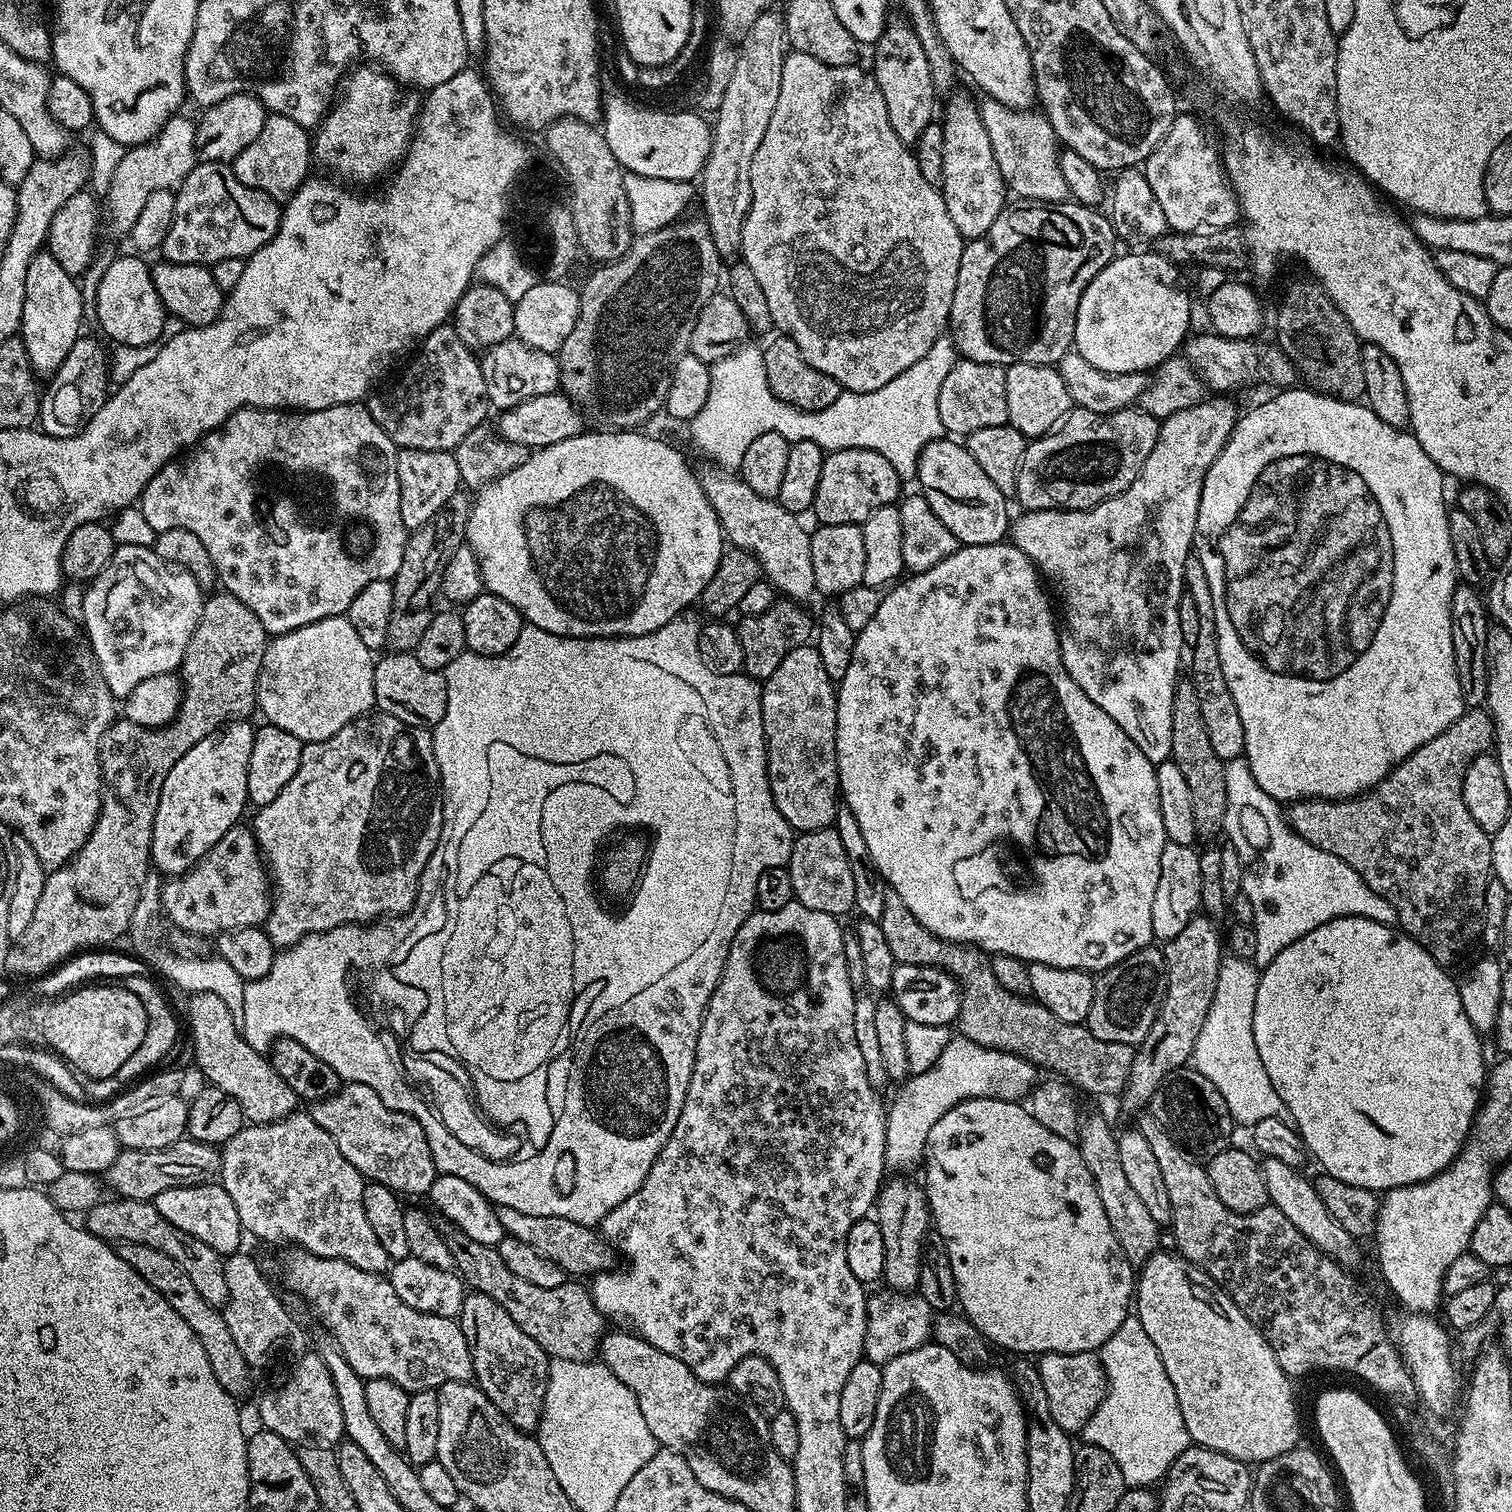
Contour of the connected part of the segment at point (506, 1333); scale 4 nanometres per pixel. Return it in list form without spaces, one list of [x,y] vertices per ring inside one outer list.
[[[481,1292],[465,1295],[458,1323],[462,1334],[466,1334],[466,1346],[470,1346],[475,1383],[518,1431],[535,1433],[546,1402],[550,1357],[506,1314],[506,1306]]]

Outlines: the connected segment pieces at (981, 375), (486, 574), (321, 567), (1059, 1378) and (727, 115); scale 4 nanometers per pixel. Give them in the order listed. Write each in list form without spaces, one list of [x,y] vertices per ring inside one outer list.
[[[957,359],[950,374],[946,374],[946,379],[942,381],[942,390],[938,390],[938,418],[942,418],[945,433],[955,434],[960,438],[967,437],[974,430],[982,430],[982,426],[1007,424],[1004,368],[999,364]]]
[[[585,430],[574,438],[566,438],[562,442],[554,442],[554,446],[546,446],[545,448],[537,448],[526,458],[526,462],[522,462],[522,466],[518,466],[514,470],[510,470],[506,474],[499,476],[494,482],[490,482],[484,488],[479,489],[475,493],[472,509],[470,510],[470,518],[466,522],[466,534],[464,539],[467,547],[474,550],[474,554],[478,558],[480,573],[484,579],[484,587],[489,593],[498,598],[502,598],[506,602],[510,602],[510,606],[514,606],[514,610],[518,610],[518,614],[524,617],[525,621],[533,628],[541,628],[550,634],[558,634],[559,636],[585,636],[586,638],[594,638],[595,636],[641,636],[642,634],[650,634],[654,630],[658,630],[662,626],[666,626],[666,622],[670,622],[675,616],[681,615],[691,604],[695,605],[700,599],[700,595],[706,590],[706,582],[710,582],[710,578],[714,578],[714,570],[718,570],[718,562],[722,558],[726,547],[726,537],[724,531],[720,528],[718,518],[714,514],[714,510],[710,506],[710,502],[706,498],[706,494],[700,485],[700,477],[695,471],[688,469],[688,460],[672,445],[667,444],[664,440],[655,440],[652,436],[643,436],[640,430]]]
[[[360,402],[339,404],[313,412],[239,408],[234,414],[230,414],[230,418],[226,418],[226,422],[219,424],[214,431],[207,432],[187,455],[170,461],[165,468],[158,470],[158,474],[154,474],[144,488],[138,507],[142,518],[146,518],[146,522],[150,522],[150,526],[154,526],[157,533],[181,528],[190,530],[190,534],[197,536],[198,542],[206,546],[206,554],[210,554],[219,587],[241,600],[258,618],[258,622],[262,622],[269,634],[273,637],[280,636],[328,616],[345,615],[350,602],[358,598],[358,590],[362,590],[362,586],[370,586],[370,582],[379,580],[392,581],[398,574],[398,566],[402,566],[402,550],[410,532],[402,522],[396,469],[397,451],[396,443],[390,438],[390,434],[386,434],[386,430],[382,430],[382,426],[374,422],[367,407]]]
[[[1046,1352],[1039,1357],[1038,1367],[1042,1390],[1046,1390],[1046,1402],[1050,1402],[1050,1414],[1054,1414],[1054,1422],[1058,1422],[1058,1426],[1062,1426],[1066,1433],[1079,1433],[1108,1392],[1108,1375],[1104,1373],[1099,1355],[1096,1352]]]
[[[766,10],[747,28],[743,36],[745,38],[741,44],[738,44],[736,65],[730,82],[727,83],[722,104],[714,113],[712,149],[698,180],[698,200],[704,203],[702,216],[708,221],[708,229],[710,236],[714,238],[714,246],[724,258],[732,255],[735,257],[740,251],[742,226],[746,222],[746,214],[752,205],[750,166],[754,166],[754,154],[758,154],[758,146],[762,146],[762,138],[766,138],[766,126],[770,126],[770,114],[774,114],[774,106],[778,102],[778,90],[782,86],[782,66],[786,55],[784,17],[777,11]]]

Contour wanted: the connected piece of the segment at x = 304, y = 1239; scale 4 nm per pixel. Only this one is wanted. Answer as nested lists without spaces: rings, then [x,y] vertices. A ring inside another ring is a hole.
[[[297,1110],[281,1120],[248,1124],[238,1130],[234,1138],[222,1145],[218,1180],[226,1194],[230,1194],[234,1210],[238,1210],[243,1231],[268,1242],[290,1242],[289,1245],[304,1248],[318,1257],[345,1260],[350,1266],[358,1266],[358,1270],[383,1273],[389,1267],[386,1250],[382,1250],[362,1206],[364,1177],[346,1162],[334,1138],[307,1111]]]

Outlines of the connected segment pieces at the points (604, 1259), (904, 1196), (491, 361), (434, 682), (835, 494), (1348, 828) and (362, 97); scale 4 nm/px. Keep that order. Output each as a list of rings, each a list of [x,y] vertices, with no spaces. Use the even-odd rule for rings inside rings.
[[[510,1206],[497,1207],[498,1222],[502,1222],[505,1233],[518,1242],[527,1242],[538,1254],[550,1258],[550,1262],[558,1262],[566,1274],[576,1278],[591,1277],[597,1272],[606,1272],[613,1267],[613,1249],[595,1227],[578,1222],[570,1222],[570,1218],[554,1218],[538,1214],[522,1214],[522,1210],[514,1210]]]
[[[906,1178],[885,1179],[874,1205],[874,1219],[882,1230],[886,1246],[886,1266],[883,1283],[889,1289],[905,1294],[911,1293],[920,1283],[920,1266],[924,1258],[924,1242],[930,1231],[928,1197],[923,1187]]]
[[[513,338],[484,349],[479,357],[482,378],[486,378],[488,403],[493,409],[513,408],[535,396],[560,388],[560,362],[551,352],[534,350]]]
[[[392,650],[389,653],[389,656],[379,657],[373,666],[375,707],[415,728],[435,728],[438,722],[442,722],[442,714],[446,714],[446,678],[443,672],[426,670],[426,666],[422,666],[422,662],[418,662],[418,658],[411,651]]]
[[[838,450],[824,457],[822,475],[818,478],[818,494],[814,494],[811,511],[816,512],[820,524],[863,525],[874,510],[901,499],[902,481],[898,470],[874,450]]]
[[[1483,707],[1469,708],[1462,715],[1455,717],[1452,723],[1437,732],[1426,746],[1418,746],[1414,754],[1410,754],[1401,764],[1397,764],[1392,772],[1380,784],[1375,784],[1368,791],[1360,793],[1359,796],[1349,796],[1346,800],[1297,800],[1287,809],[1286,819],[1294,831],[1310,846],[1318,846],[1318,850],[1326,850],[1326,854],[1334,854],[1334,858],[1342,858],[1350,870],[1354,870],[1390,906],[1394,906],[1399,927],[1408,935],[1414,937],[1431,956],[1440,964],[1452,966],[1452,963],[1471,946],[1472,943],[1481,939],[1484,930],[1484,899],[1486,898],[1486,886],[1492,876],[1492,836],[1478,822],[1474,822],[1474,817],[1470,815],[1470,806],[1466,806],[1464,797],[1464,775],[1470,766],[1470,762],[1476,756],[1483,756],[1493,747],[1492,719],[1488,717],[1487,711]]]
[[[353,67],[347,73],[332,107],[315,129],[312,140],[315,163],[328,171],[325,173],[352,186],[372,184],[380,179],[383,181],[399,165],[412,145],[422,107],[419,91],[401,84],[395,76],[379,67],[360,67]]]

